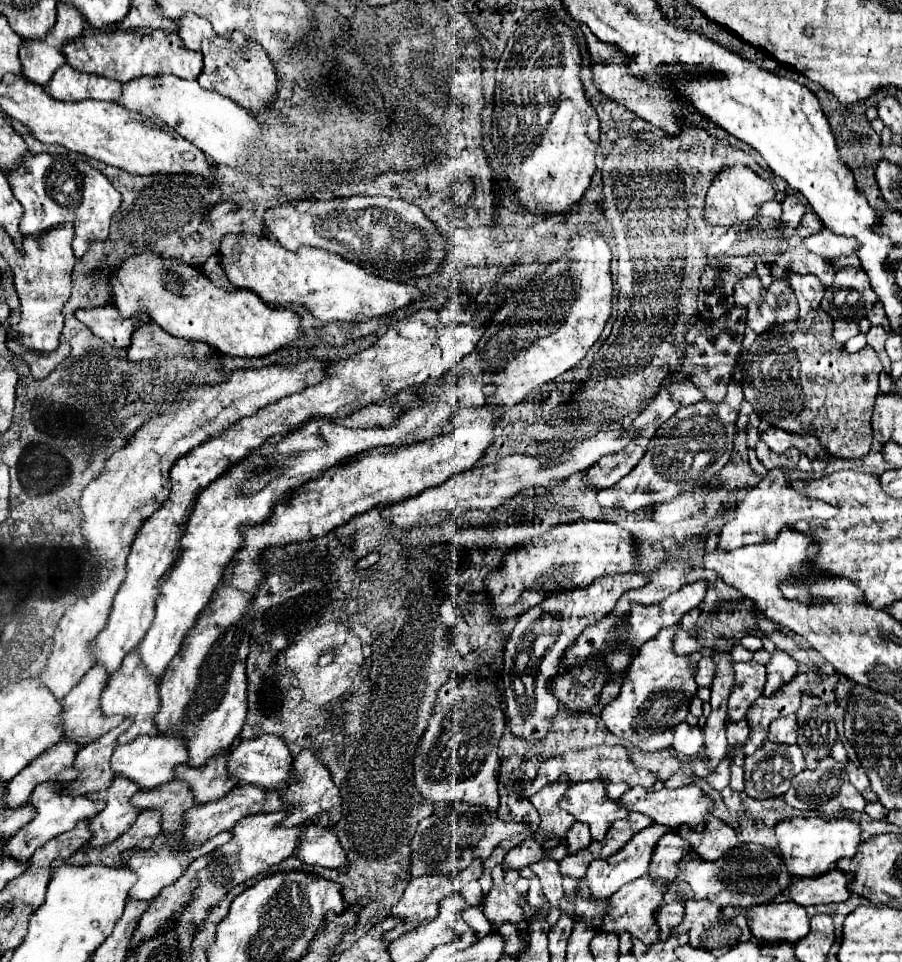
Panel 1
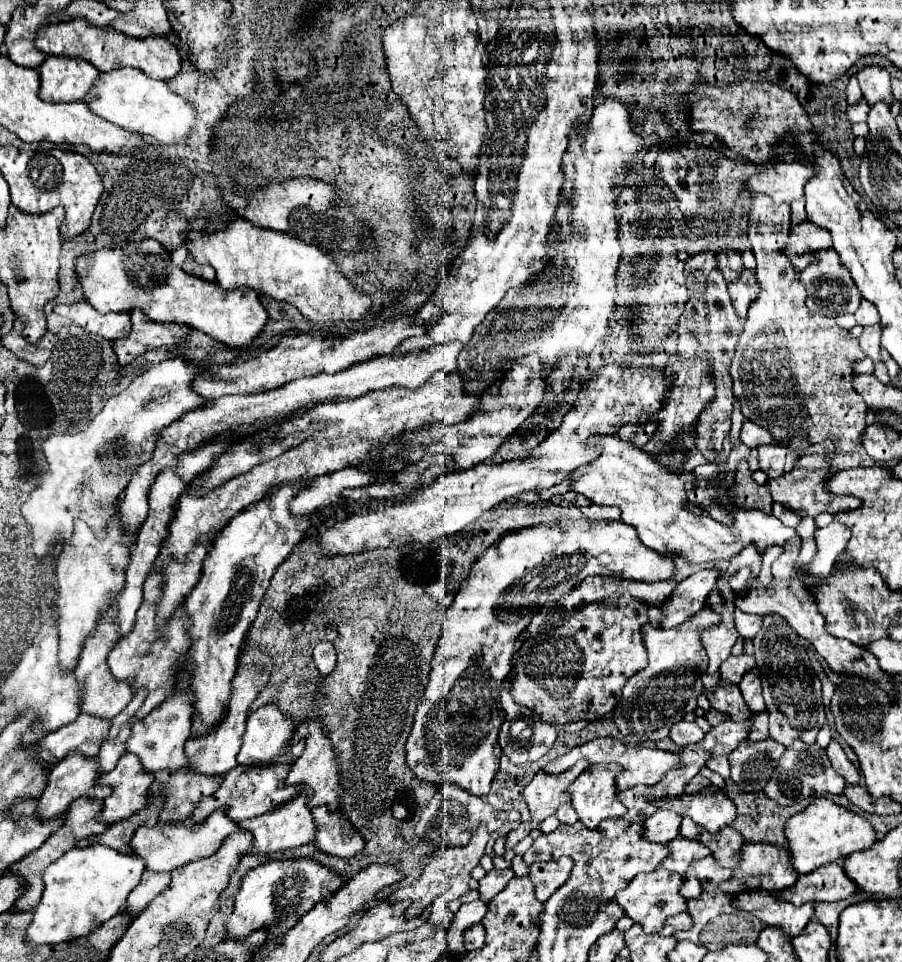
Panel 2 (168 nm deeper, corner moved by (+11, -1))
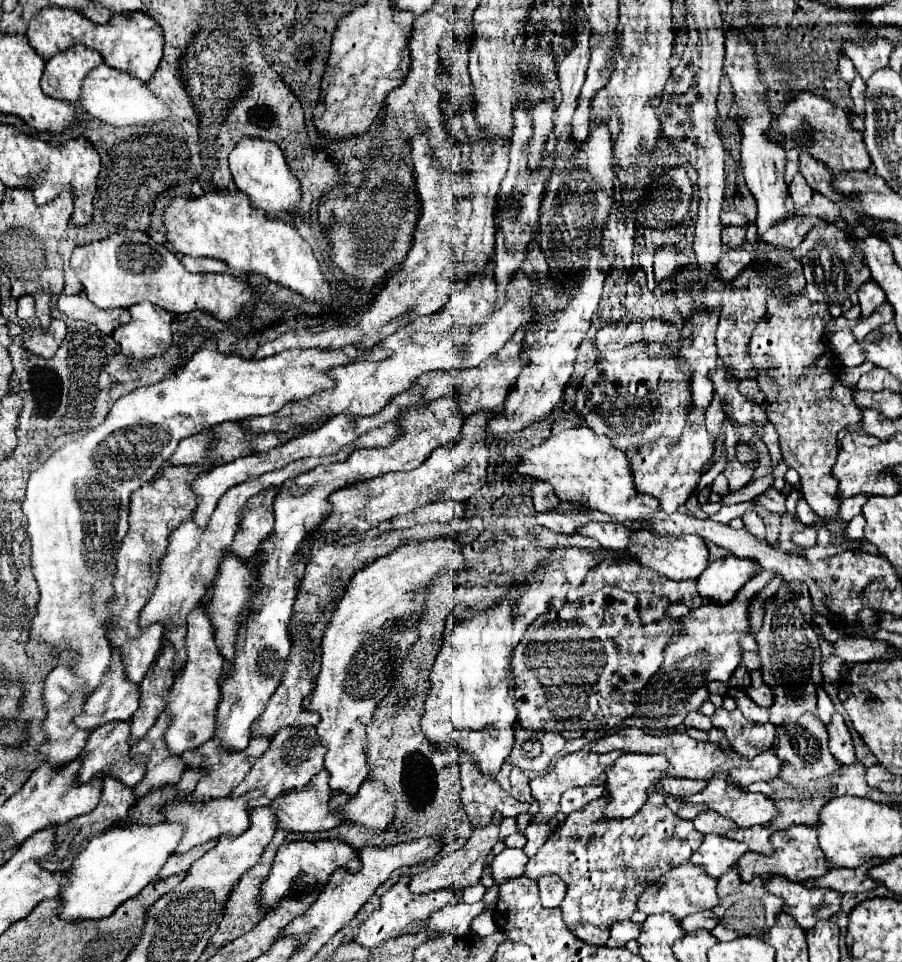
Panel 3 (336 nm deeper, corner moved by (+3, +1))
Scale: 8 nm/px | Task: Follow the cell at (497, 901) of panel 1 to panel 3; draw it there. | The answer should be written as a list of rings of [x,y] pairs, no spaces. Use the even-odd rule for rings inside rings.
[[[509,847],[503,849],[493,861],[495,883],[523,875],[527,861],[529,861],[529,857],[523,853],[523,849],[509,849]]]

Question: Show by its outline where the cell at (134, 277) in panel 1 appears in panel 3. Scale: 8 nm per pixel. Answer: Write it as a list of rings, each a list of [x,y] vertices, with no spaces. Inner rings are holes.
[[[121,231],[101,241],[75,247],[71,267],[81,279],[89,301],[101,309],[127,309],[141,301],[149,301],[171,313],[205,309],[219,321],[229,321],[237,313],[253,307],[251,291],[245,281],[229,273],[189,273],[175,253],[141,231]]]

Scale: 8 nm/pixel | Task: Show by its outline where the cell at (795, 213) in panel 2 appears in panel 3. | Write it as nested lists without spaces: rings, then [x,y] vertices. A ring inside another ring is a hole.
[[[795,173],[793,181],[789,183],[789,197],[793,199],[795,207],[797,209],[803,209],[811,203],[811,195],[813,195],[813,189],[807,185],[805,177],[801,173]]]

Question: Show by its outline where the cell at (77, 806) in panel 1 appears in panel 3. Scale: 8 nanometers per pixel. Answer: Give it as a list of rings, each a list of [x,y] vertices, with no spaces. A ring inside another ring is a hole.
[[[131,719],[129,721],[113,721],[109,725],[97,727],[91,733],[91,737],[89,737],[89,741],[87,741],[87,745],[81,753],[83,763],[81,763],[81,771],[79,771],[79,781],[85,783],[85,781],[93,779],[97,773],[109,769],[107,775],[113,775],[113,777],[121,779],[125,785],[131,785],[131,787],[137,785],[145,777],[147,757],[145,755],[139,755],[137,759],[131,757],[131,753],[129,753],[129,735],[131,735]]]

